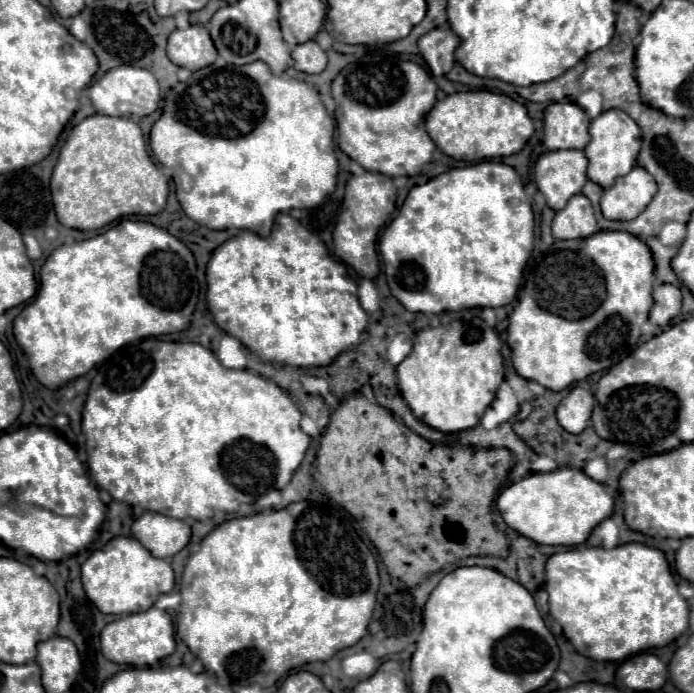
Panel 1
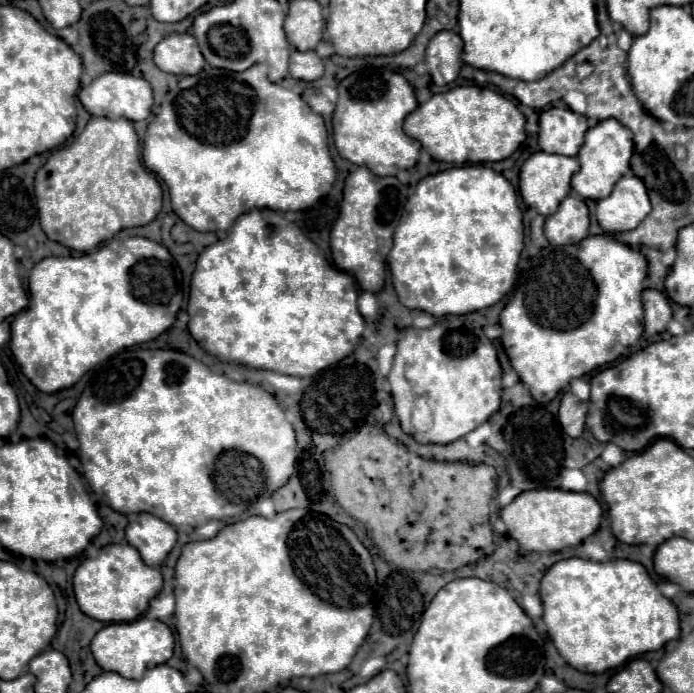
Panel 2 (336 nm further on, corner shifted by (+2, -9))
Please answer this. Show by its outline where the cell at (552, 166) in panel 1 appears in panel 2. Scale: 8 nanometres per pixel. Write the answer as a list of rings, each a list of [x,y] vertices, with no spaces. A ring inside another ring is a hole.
[[[532,154],[520,168],[520,196],[526,206],[536,208],[542,216],[550,216],[558,210],[560,202],[570,194],[570,178],[580,170],[578,158],[558,156],[558,154]]]

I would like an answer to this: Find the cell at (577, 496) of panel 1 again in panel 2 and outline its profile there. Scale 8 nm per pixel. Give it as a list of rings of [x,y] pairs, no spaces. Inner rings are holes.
[[[560,488],[528,490],[514,498],[500,512],[508,534],[524,548],[534,552],[558,552],[568,546],[578,546],[600,526],[602,508],[598,500],[586,492],[568,492]]]

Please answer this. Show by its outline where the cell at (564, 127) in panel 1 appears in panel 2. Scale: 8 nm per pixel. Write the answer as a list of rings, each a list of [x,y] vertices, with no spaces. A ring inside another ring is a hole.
[[[550,108],[540,114],[538,146],[548,154],[576,156],[584,132],[588,130],[588,118],[568,108]]]

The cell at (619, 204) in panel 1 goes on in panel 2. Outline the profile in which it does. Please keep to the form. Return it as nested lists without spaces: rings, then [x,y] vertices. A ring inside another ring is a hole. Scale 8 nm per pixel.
[[[624,176],[616,182],[612,194],[598,200],[596,218],[604,232],[634,230],[650,212],[650,200],[644,182],[636,176]]]

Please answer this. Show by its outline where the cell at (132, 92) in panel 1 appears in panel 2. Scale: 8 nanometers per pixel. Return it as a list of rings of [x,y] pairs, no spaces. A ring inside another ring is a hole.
[[[106,72],[98,76],[90,86],[80,88],[78,98],[82,106],[92,114],[92,116],[104,116],[104,118],[126,118],[126,120],[146,120],[150,116],[152,108],[152,88],[144,78],[136,78],[132,74],[122,74],[122,72]]]

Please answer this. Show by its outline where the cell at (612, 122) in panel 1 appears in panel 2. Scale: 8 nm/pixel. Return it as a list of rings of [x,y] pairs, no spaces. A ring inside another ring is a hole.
[[[608,118],[608,120],[598,122],[584,136],[584,144],[582,144],[580,154],[578,154],[580,172],[572,176],[572,188],[582,198],[590,198],[590,200],[606,198],[612,192],[614,184],[630,170],[632,150],[634,150],[632,132],[624,124],[620,124],[614,118]]]

